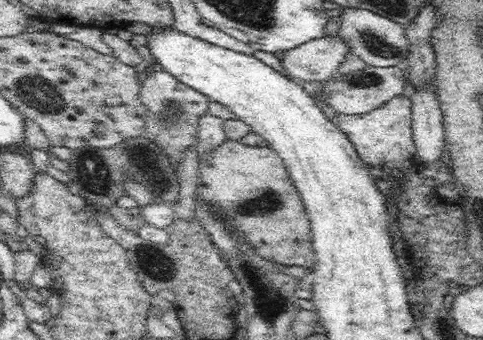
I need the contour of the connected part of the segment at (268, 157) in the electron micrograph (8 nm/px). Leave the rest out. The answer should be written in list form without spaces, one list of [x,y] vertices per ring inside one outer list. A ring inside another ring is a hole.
[[[226,140],[212,149],[202,163],[198,163],[196,200],[202,198],[220,210],[222,218],[228,218],[232,229],[238,230],[254,250],[274,263],[313,268],[315,253],[312,245],[310,220],[304,202],[278,152],[269,145],[252,147],[239,140]]]

